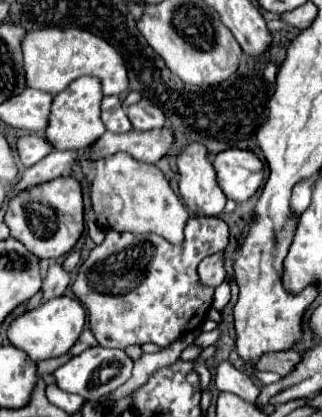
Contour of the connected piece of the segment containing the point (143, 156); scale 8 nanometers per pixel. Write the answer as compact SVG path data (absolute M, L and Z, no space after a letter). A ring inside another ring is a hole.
M169 128L149 132L131 130L125 134L105 132L93 146L93 162L115 152L127 152L139 162L157 164L161 158L173 152L173 132Z

